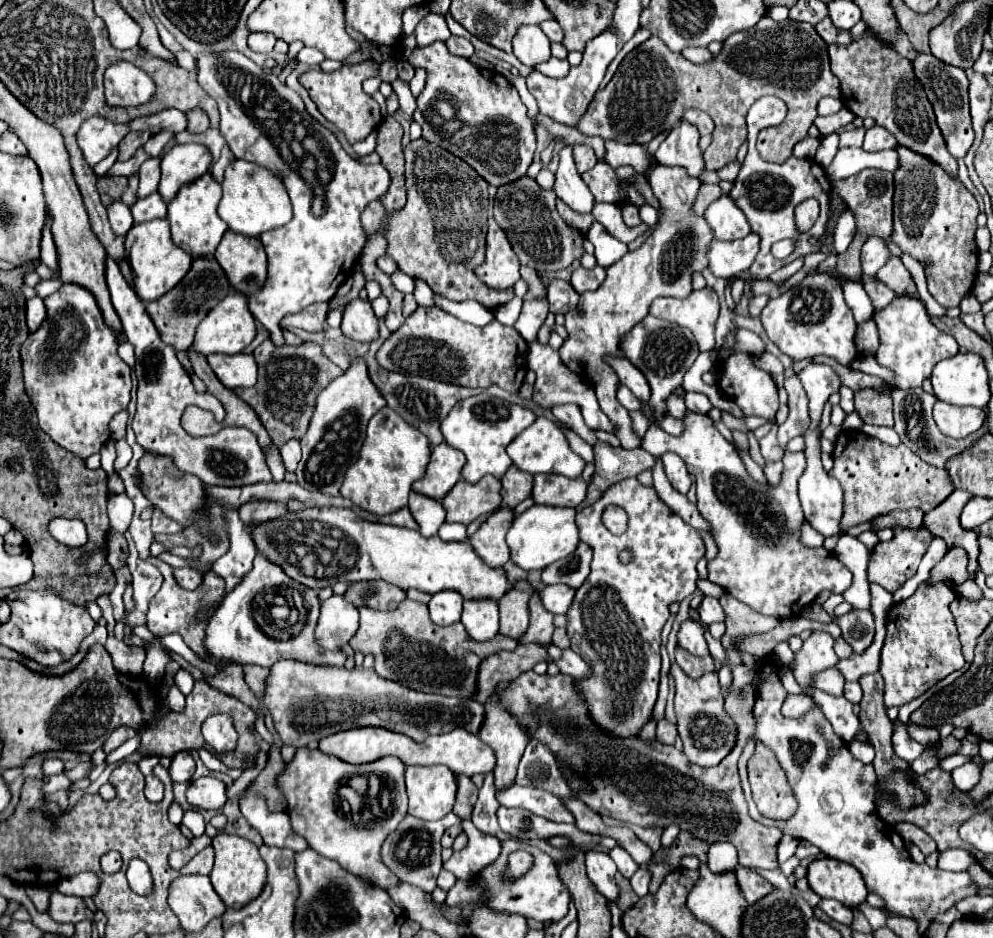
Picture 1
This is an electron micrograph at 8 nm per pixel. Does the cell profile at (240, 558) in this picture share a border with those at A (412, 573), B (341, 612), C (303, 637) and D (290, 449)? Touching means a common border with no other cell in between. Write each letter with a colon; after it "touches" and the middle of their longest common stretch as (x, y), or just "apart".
A: touches (252, 539)
B: apart
C: touches (245, 573)
D: apart

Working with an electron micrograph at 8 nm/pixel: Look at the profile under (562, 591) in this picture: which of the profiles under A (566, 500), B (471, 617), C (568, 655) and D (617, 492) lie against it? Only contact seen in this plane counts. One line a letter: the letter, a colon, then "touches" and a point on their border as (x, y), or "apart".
A: apart
B: apart
C: apart
D: touches (571, 601)

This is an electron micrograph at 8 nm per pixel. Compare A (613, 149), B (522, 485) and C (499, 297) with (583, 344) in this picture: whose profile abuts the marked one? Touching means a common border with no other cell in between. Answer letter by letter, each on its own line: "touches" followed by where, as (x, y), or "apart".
A: touches (650, 168)
B: apart
C: apart

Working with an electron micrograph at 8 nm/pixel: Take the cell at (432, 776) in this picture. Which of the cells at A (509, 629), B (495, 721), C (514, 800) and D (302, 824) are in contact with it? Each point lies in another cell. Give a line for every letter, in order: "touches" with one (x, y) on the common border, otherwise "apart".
A: apart
B: apart
C: apart
D: touches (406, 790)

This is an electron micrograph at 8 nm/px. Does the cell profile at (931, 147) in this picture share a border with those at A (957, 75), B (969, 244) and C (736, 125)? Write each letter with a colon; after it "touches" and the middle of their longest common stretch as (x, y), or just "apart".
A: touches (933, 112)
B: touches (928, 158)
C: touches (833, 73)

